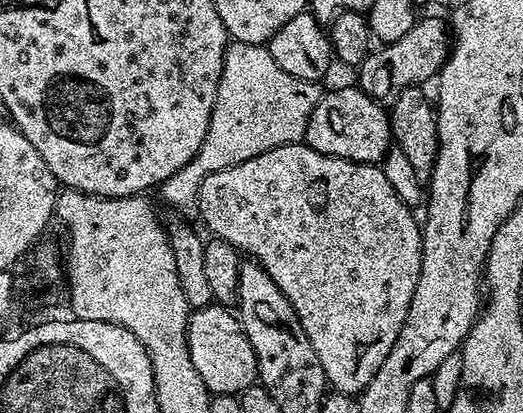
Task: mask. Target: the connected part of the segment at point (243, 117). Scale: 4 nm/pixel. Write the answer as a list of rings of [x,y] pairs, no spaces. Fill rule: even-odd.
[[[229,41],[210,128],[206,128],[206,140],[202,140],[198,156],[164,182],[162,193],[165,200],[176,210],[191,211],[196,205],[198,188],[206,176],[242,164],[262,152],[270,152],[270,148],[300,142],[321,95],[320,82],[298,80],[298,76],[282,72],[282,68],[274,64],[274,56],[270,56],[267,45]]]

